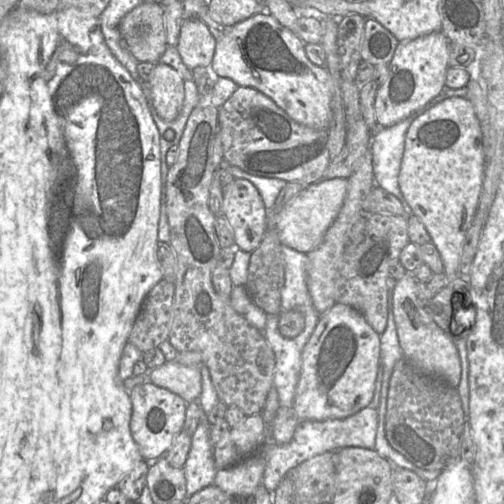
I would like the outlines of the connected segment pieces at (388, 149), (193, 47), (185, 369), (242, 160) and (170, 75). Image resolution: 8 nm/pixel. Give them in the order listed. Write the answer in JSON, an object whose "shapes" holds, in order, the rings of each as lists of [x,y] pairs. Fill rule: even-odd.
{"shapes":[[[[422,107],[399,123],[382,128],[376,134],[372,134],[370,143],[375,184],[399,199],[406,216],[412,215],[413,212],[404,199],[398,181],[405,148],[405,137],[411,123],[424,110]]],[[[185,18],[180,28],[176,49],[190,70],[199,66],[205,67],[210,78],[214,74],[211,62],[216,42],[208,26],[200,18]]],[[[175,360],[150,369],[149,378],[152,383],[178,394],[188,403],[198,400],[202,391],[200,368]]],[[[239,86],[219,107],[218,124],[223,160],[252,175],[295,181],[305,186],[321,180],[331,160],[327,147],[328,130],[314,129],[294,121],[271,98],[252,87]]],[[[157,63],[146,82],[159,117],[167,122],[175,120],[183,105],[185,80],[171,66]]]]}

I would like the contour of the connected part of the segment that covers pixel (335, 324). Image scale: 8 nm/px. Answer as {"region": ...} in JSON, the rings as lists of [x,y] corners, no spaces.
{"region":[[[335,303],[321,314],[302,352],[294,410],[300,421],[341,419],[369,406],[380,367],[380,336],[357,309]]]}

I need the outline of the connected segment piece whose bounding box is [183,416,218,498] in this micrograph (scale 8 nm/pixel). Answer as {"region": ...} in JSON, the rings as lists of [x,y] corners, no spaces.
{"region":[[[203,417],[192,435],[191,449],[183,467],[186,477],[186,497],[214,484],[217,467],[210,439],[210,424]]]}

